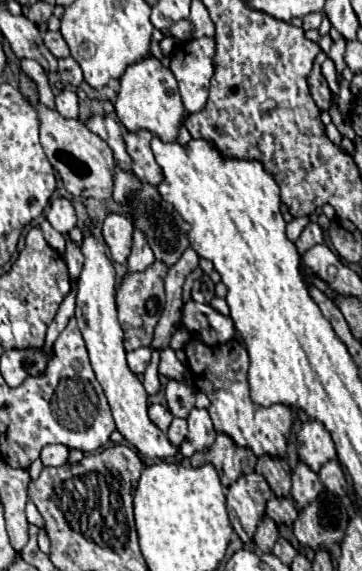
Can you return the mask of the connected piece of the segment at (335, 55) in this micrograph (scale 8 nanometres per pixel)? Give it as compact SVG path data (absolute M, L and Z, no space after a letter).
M340 38L338 42L334 42L334 46L332 46L330 54L328 54L328 58L330 58L330 60L334 62L334 66L336 66L338 84L342 82L342 70L346 68L346 62L344 62L344 48L346 48L346 40L344 40L344 38Z

